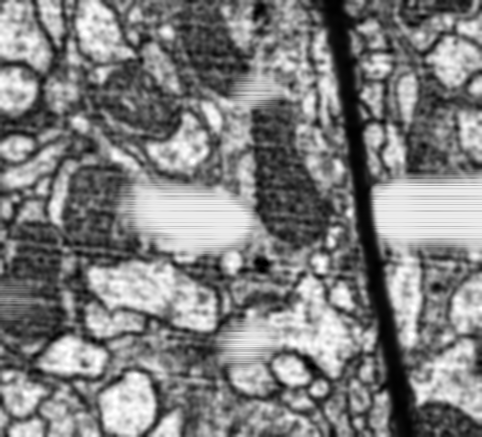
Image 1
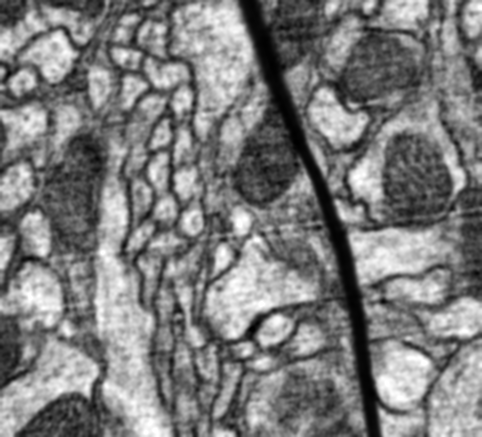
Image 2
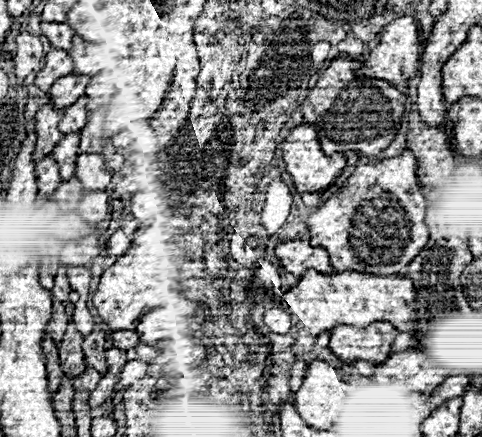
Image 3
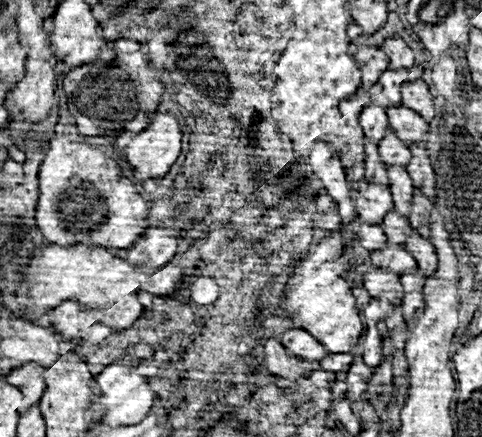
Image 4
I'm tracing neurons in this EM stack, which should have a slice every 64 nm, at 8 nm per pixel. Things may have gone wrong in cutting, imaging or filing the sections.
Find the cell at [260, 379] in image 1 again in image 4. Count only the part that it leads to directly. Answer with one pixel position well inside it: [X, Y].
[280, 364]

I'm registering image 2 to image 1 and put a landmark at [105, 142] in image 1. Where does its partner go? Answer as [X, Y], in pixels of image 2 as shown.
[404, 110]

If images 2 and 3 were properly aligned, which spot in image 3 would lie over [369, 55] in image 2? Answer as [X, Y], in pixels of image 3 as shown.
[351, 99]

